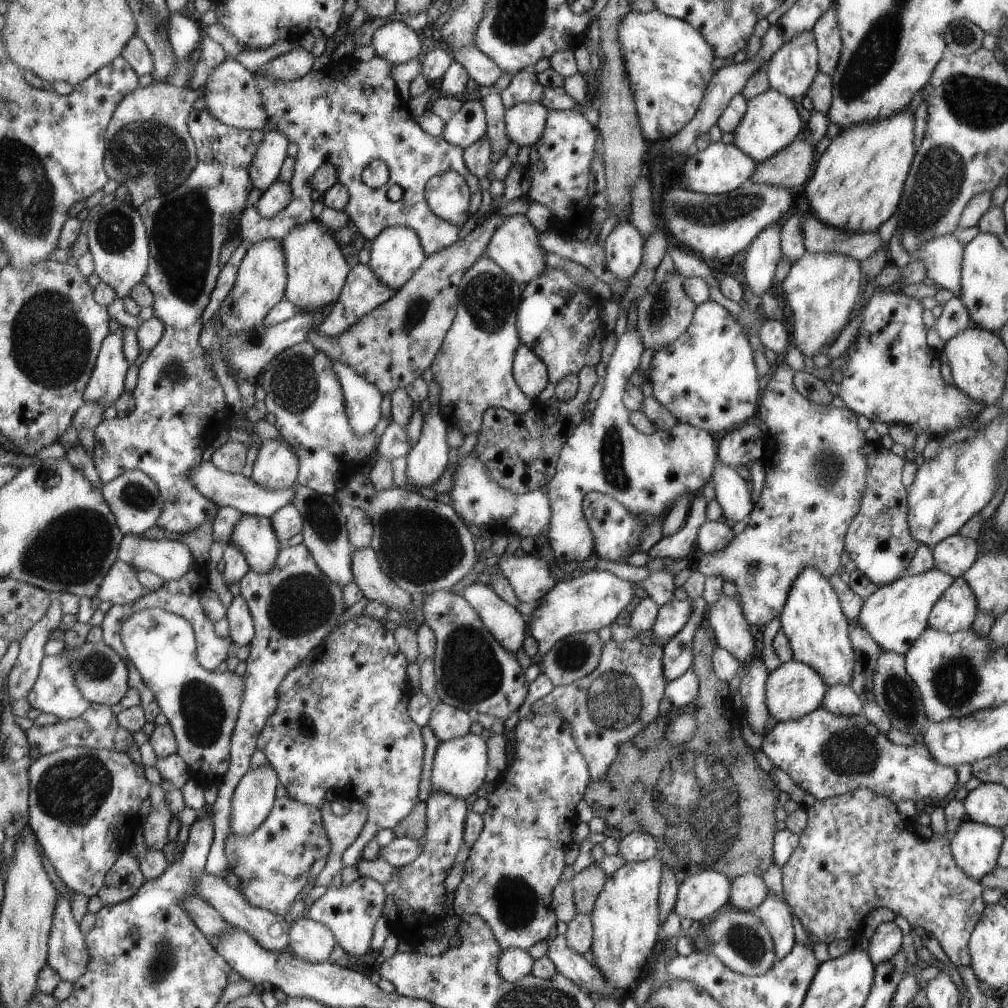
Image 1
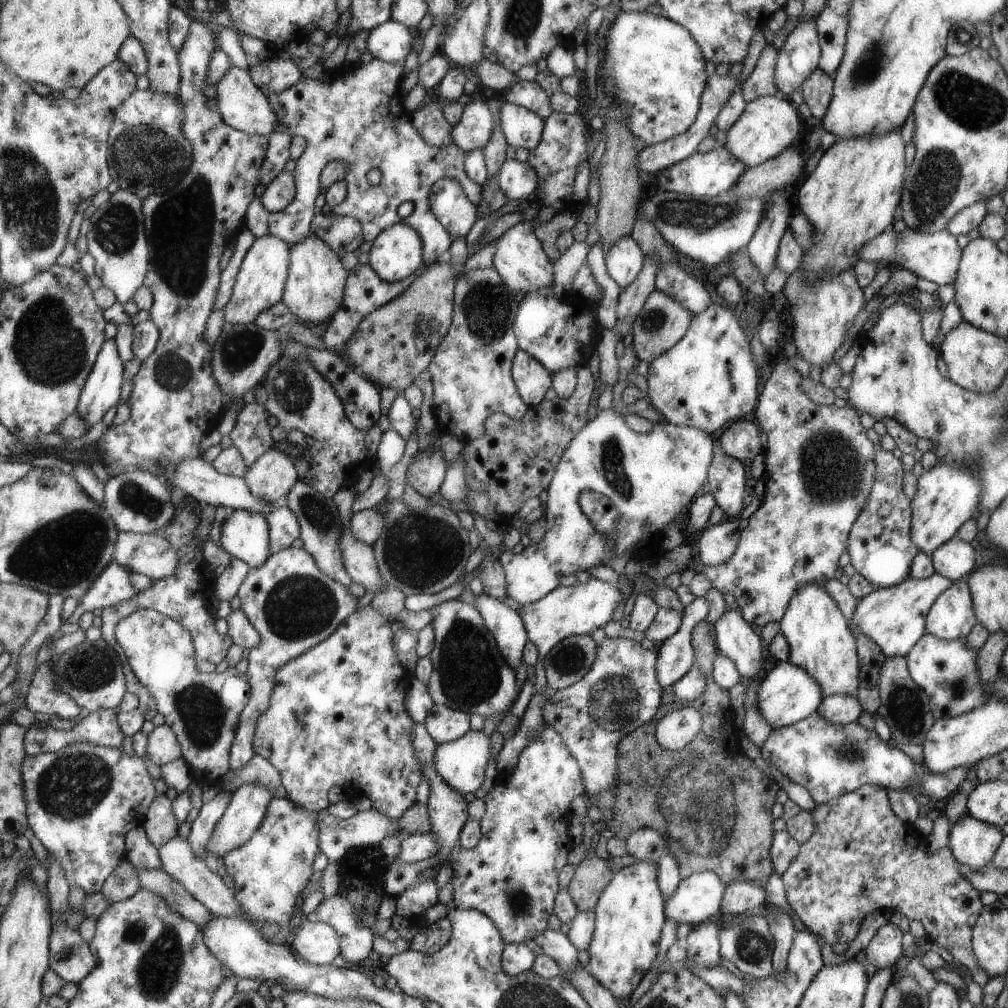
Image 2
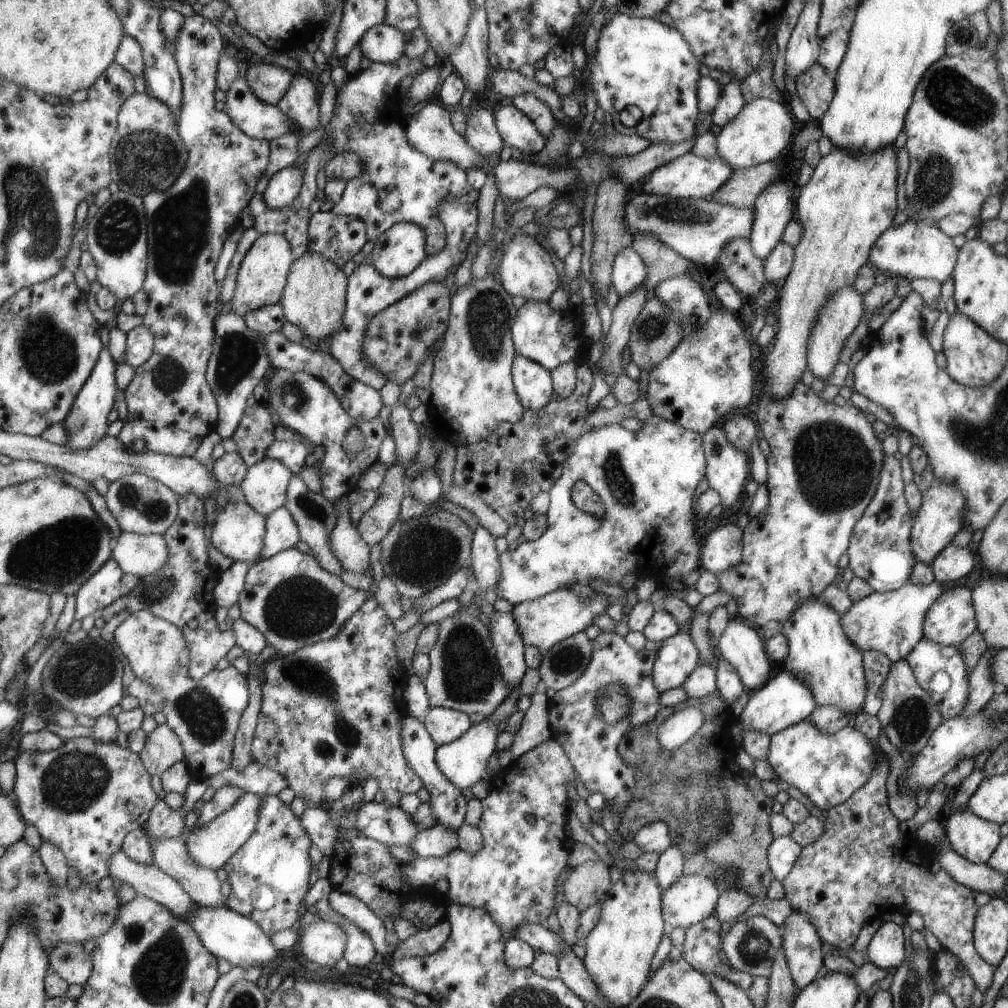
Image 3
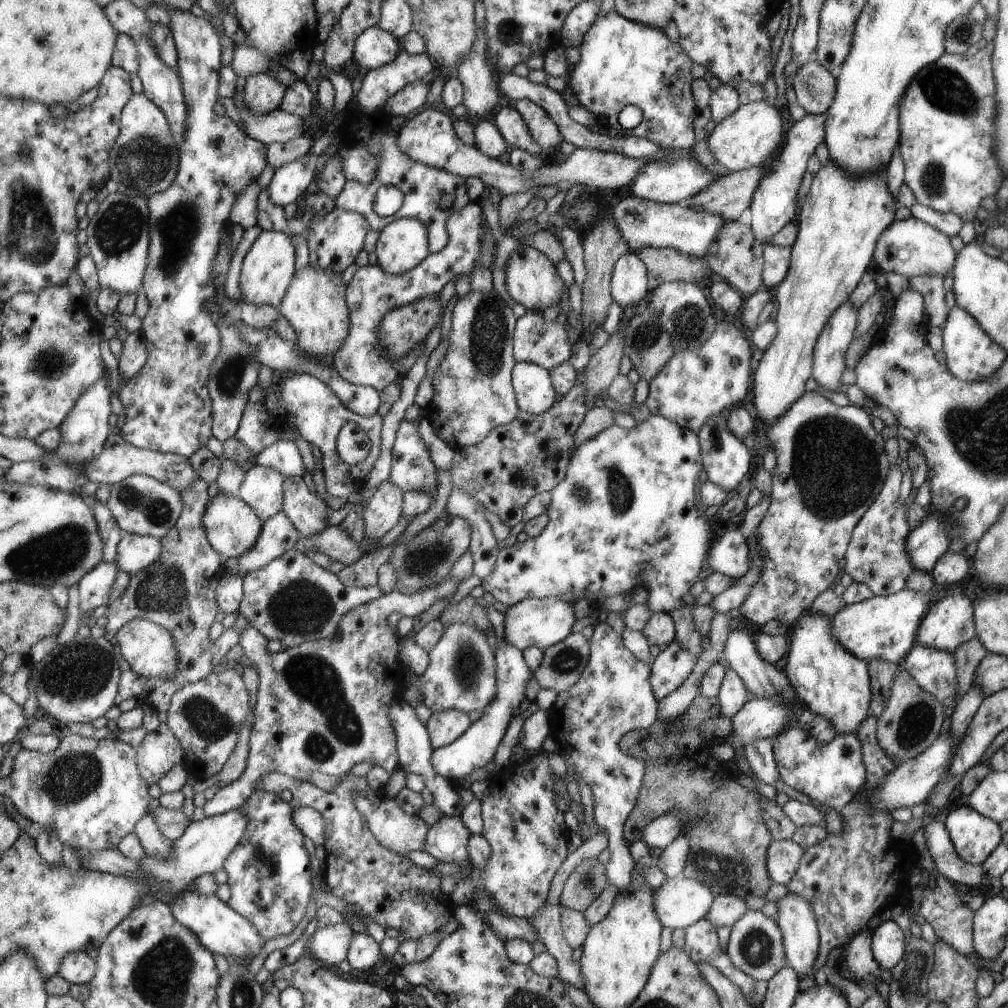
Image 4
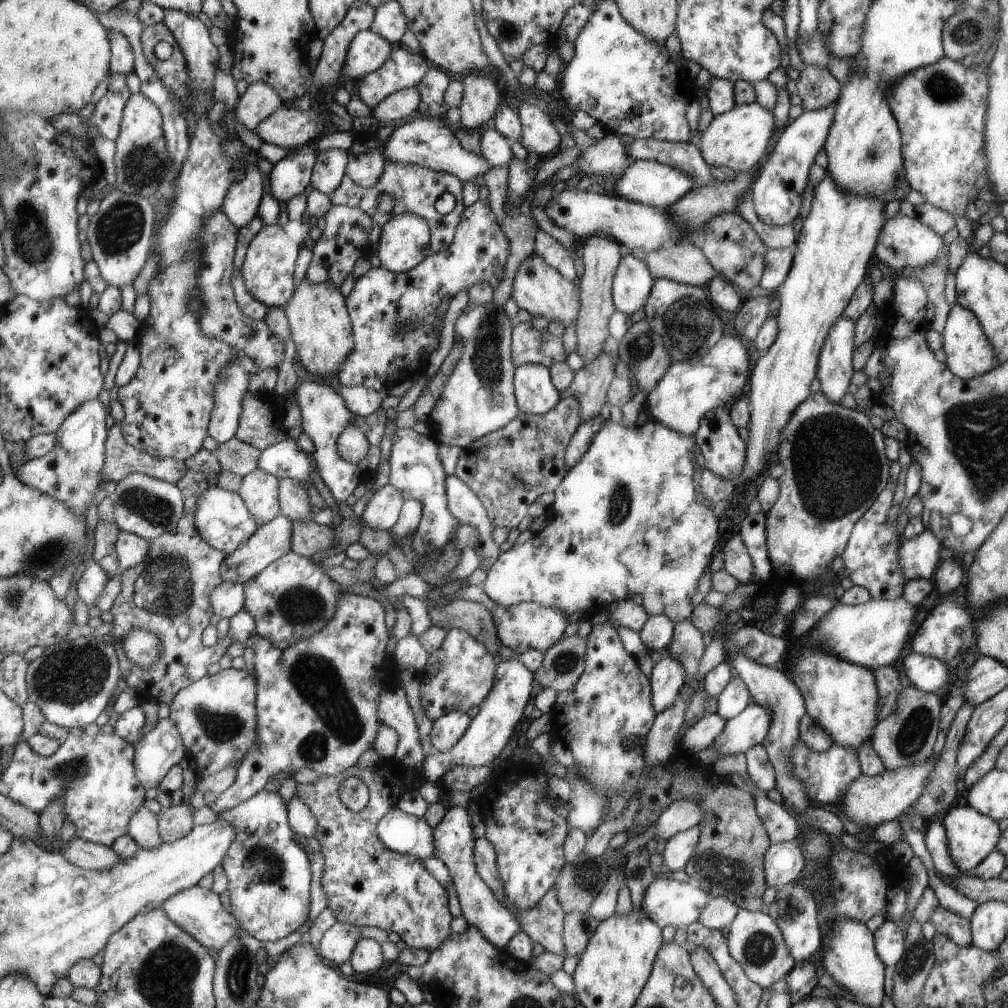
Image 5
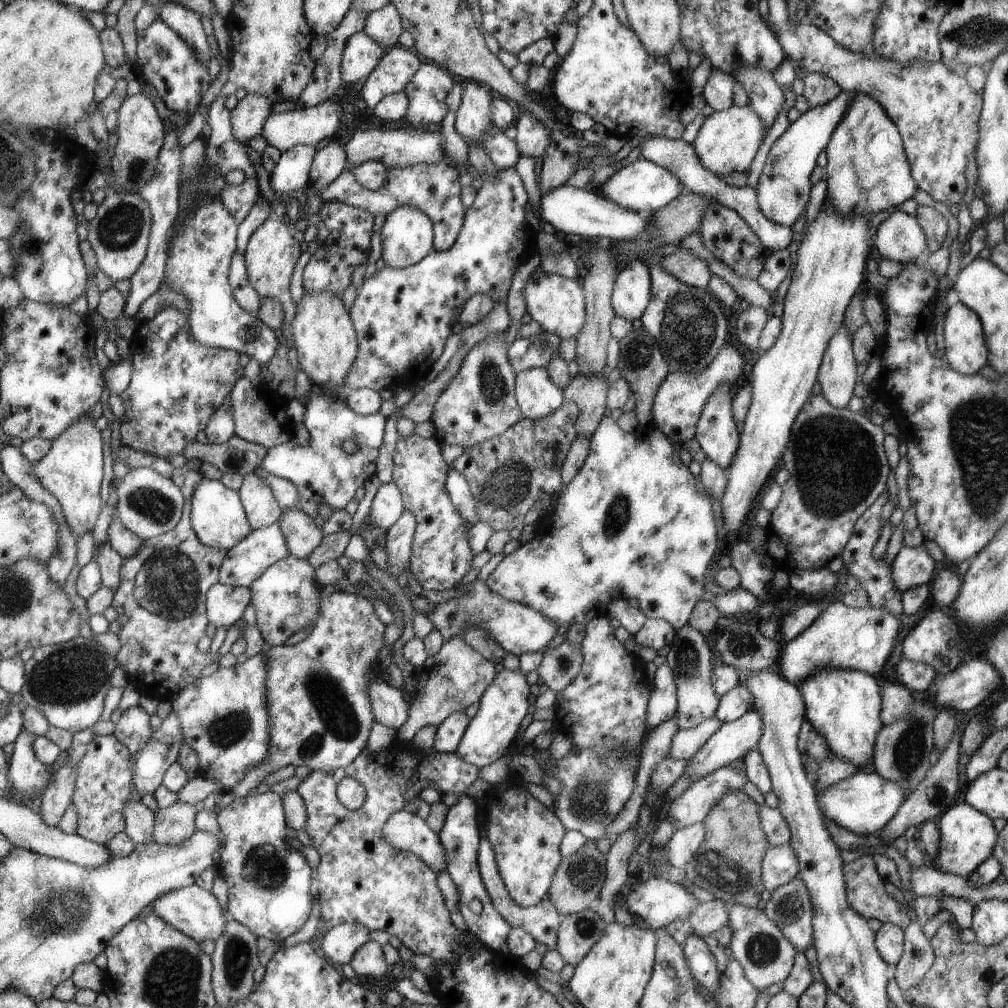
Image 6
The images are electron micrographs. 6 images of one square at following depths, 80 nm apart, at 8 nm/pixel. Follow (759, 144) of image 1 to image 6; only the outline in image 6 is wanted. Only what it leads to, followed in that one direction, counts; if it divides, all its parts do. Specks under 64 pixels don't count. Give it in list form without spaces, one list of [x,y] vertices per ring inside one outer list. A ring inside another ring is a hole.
[[[731,105],[722,111],[713,111],[704,118],[695,139],[691,142],[698,161],[703,168],[718,177],[729,172],[745,172],[751,164],[761,138],[763,138],[765,127],[747,105],[738,107]]]

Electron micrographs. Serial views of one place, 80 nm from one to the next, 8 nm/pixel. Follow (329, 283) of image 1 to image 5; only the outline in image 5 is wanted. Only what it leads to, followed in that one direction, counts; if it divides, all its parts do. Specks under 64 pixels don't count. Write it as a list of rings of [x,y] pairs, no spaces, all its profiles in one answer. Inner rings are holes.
[[[305,277],[295,288],[294,296],[285,310],[290,320],[292,340],[297,348],[296,357],[302,369],[322,376],[338,376],[355,348],[354,324],[341,290],[327,283],[312,283]]]

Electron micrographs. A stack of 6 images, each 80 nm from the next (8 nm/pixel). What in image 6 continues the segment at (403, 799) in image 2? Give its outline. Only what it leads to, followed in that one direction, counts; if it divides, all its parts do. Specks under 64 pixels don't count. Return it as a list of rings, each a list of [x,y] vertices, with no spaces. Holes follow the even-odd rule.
[[[333,592],[325,599],[322,600],[320,604],[321,610],[323,613],[318,618],[317,624],[315,624],[313,631],[310,635],[303,639],[301,642],[295,645],[277,645],[276,647],[267,646],[264,644],[263,654],[266,656],[266,661],[268,662],[267,668],[267,702],[270,708],[270,733],[271,733],[271,750],[270,757],[263,762],[263,764],[256,765],[238,782],[234,789],[231,789],[234,793],[235,798],[241,797],[245,798],[253,788],[259,786],[261,778],[265,778],[267,774],[275,772],[275,770],[281,770],[283,766],[306,766],[309,770],[313,771],[322,771],[329,770],[333,771],[336,768],[346,767],[348,764],[351,764],[353,760],[357,759],[359,755],[368,747],[369,735],[371,734],[371,729],[376,721],[376,716],[374,715],[374,706],[371,704],[370,699],[370,676],[375,674],[379,670],[379,663],[377,654],[381,652],[385,644],[385,636],[387,625],[378,617],[378,612],[374,607],[373,601],[367,597],[361,595],[350,595],[349,593],[343,592]]]

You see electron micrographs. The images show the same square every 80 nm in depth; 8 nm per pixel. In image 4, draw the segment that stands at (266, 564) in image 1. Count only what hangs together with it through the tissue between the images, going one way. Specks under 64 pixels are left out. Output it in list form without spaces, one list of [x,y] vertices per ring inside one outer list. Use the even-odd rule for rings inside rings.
[[[228,493],[218,494],[210,500],[205,518],[203,518],[207,537],[224,562],[229,558],[241,558],[241,556],[249,554],[251,548],[255,548],[255,544],[259,542],[259,538],[263,534],[264,524],[262,518],[247,502],[238,498],[236,494],[229,495]]]

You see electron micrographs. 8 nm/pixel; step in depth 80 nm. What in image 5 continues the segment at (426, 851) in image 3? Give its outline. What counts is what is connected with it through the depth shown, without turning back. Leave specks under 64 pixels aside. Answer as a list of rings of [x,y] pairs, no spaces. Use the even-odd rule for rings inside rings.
[[[451,805],[445,812],[445,818],[432,830],[434,837],[434,857],[439,859],[447,868],[450,880],[456,890],[461,916],[468,925],[474,926],[483,938],[490,941],[498,948],[504,948],[513,934],[520,930],[515,917],[492,895],[492,890],[481,880],[477,874],[473,845],[475,836],[471,829],[471,817],[467,812],[467,806]]]

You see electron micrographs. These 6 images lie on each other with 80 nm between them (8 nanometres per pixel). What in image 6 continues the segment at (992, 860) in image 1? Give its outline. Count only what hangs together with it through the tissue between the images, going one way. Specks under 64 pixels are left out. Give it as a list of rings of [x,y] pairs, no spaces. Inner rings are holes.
[[[966,801],[952,802],[938,818],[936,818],[940,837],[938,838],[938,855],[936,860],[931,862],[934,868],[965,877],[982,863],[994,848],[995,836],[998,836],[987,818],[986,813],[979,812],[978,809],[968,805]]]

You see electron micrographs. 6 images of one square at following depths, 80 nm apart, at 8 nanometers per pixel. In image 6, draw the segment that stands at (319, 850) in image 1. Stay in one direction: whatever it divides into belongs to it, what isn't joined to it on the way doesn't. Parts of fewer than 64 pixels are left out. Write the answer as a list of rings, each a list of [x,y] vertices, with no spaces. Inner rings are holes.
[[[275,792],[237,797],[217,814],[224,839],[218,864],[228,885],[228,910],[256,937],[281,942],[305,926],[314,907],[313,868],[289,839],[282,796]]]

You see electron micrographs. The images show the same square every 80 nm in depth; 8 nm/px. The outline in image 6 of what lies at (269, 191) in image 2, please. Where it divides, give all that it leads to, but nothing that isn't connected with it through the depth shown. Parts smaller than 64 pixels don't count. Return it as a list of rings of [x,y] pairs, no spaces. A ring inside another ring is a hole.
[[[297,145],[286,150],[270,174],[272,190],[285,195],[311,184],[310,172],[318,149],[313,145]]]

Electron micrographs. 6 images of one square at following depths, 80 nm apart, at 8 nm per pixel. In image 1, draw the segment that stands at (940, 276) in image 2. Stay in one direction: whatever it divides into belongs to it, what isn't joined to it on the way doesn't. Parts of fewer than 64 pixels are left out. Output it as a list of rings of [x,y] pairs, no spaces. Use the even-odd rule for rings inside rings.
[[[811,213],[802,218],[803,246],[809,252],[837,253],[862,261],[884,247],[877,232],[846,235],[839,229],[823,224]],[[945,233],[927,240],[916,248],[909,257],[920,261],[926,270],[926,276],[939,288],[945,288],[957,297],[961,292],[962,252],[965,250],[957,241],[955,234]]]

